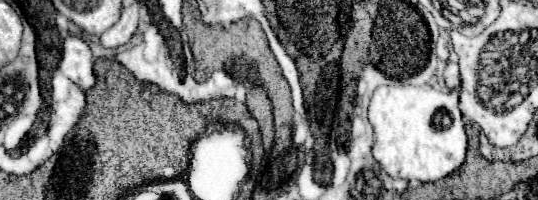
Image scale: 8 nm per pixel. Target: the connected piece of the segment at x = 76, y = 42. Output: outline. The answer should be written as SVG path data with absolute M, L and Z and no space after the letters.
M69 36L69 38L65 38L65 42L63 42L63 54L61 54L61 66L57 68L52 77L52 87L53 87L53 78L57 76L57 74L61 74L61 76L65 76L65 78L71 78L77 86L81 86L83 90L89 90L93 84L95 84L95 70L93 70L93 62L95 62L95 58L93 58L93 52L91 52L91 46L87 44L87 40L83 40L81 36Z

